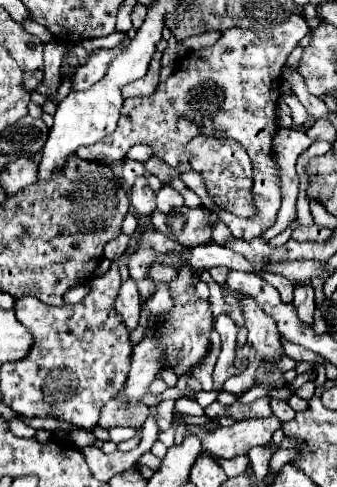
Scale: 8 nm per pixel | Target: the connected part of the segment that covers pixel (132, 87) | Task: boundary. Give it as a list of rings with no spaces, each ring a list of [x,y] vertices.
[[[157,51],[149,63],[149,71],[143,79],[135,81],[135,83],[129,83],[123,87],[123,97],[141,97],[141,95],[151,95],[157,85],[159,85],[159,61],[161,61],[161,53]]]

